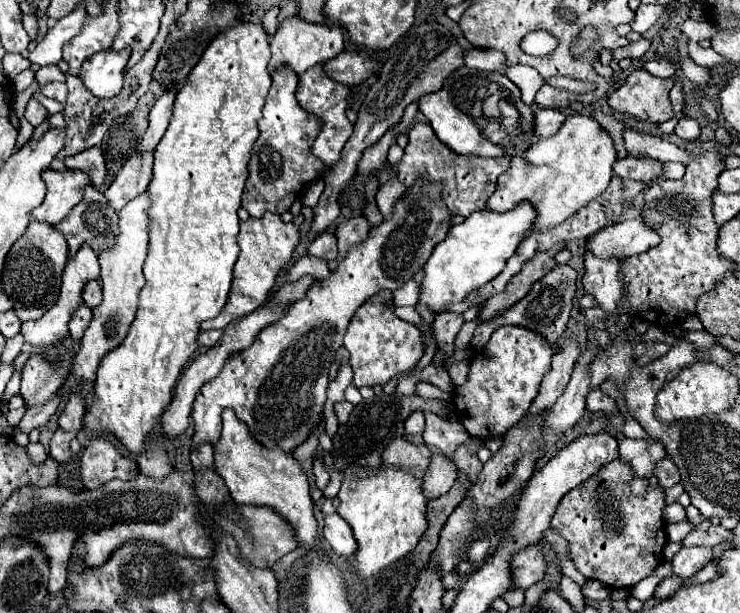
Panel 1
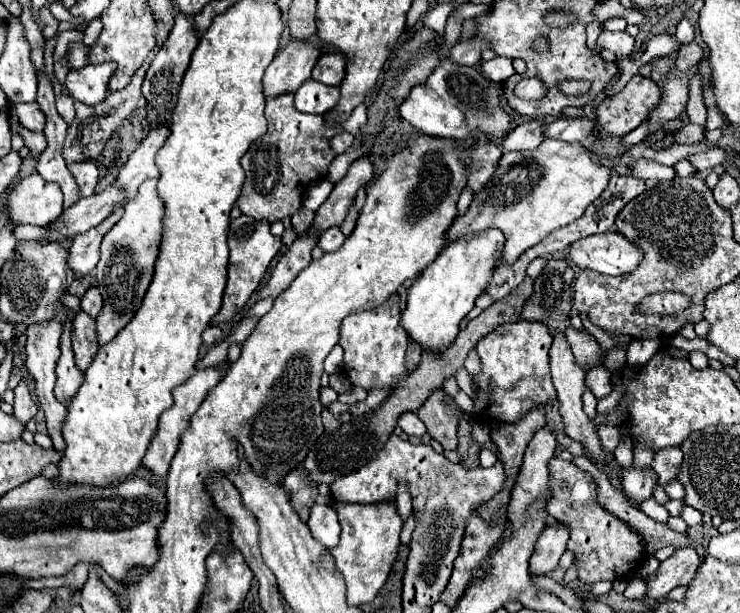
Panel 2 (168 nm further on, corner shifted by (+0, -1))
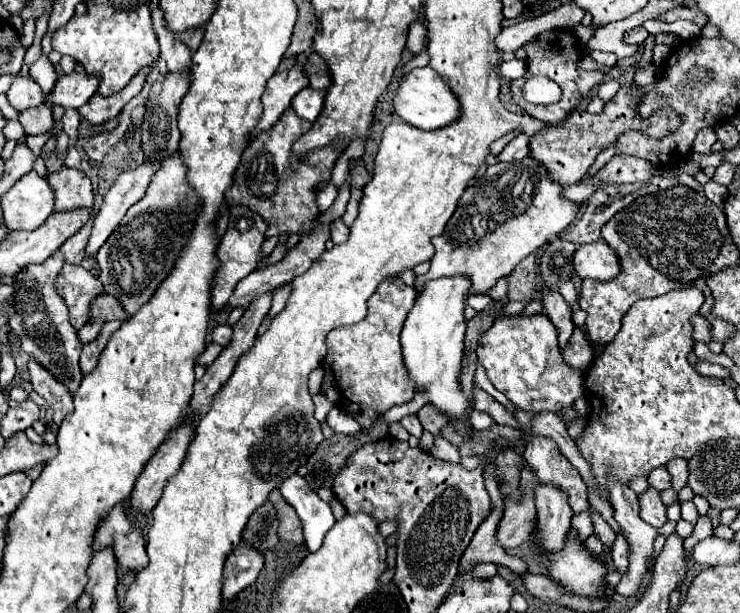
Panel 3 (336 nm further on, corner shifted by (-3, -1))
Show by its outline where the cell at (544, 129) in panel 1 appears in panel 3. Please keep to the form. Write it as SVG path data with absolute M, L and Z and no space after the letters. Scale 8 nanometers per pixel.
M520 133L504 147L504 151L498 155L498 159L500 161L520 161L526 155L528 155L528 135Z

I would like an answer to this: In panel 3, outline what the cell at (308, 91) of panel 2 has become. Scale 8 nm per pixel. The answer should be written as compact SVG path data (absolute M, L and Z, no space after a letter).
M306 87L302 89L294 101L292 101L292 109L302 117L302 119L308 119L308 121L316 121L316 117L322 113L324 109L324 97L326 97L326 91L318 91L318 89L312 89L312 87Z

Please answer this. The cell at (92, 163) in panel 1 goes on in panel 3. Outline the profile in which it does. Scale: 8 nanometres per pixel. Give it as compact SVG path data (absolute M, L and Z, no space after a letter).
M62 167L60 171L48 175L48 183L56 193L56 207L54 211L76 209L76 207L92 207L94 193L92 183L86 173L78 169Z

